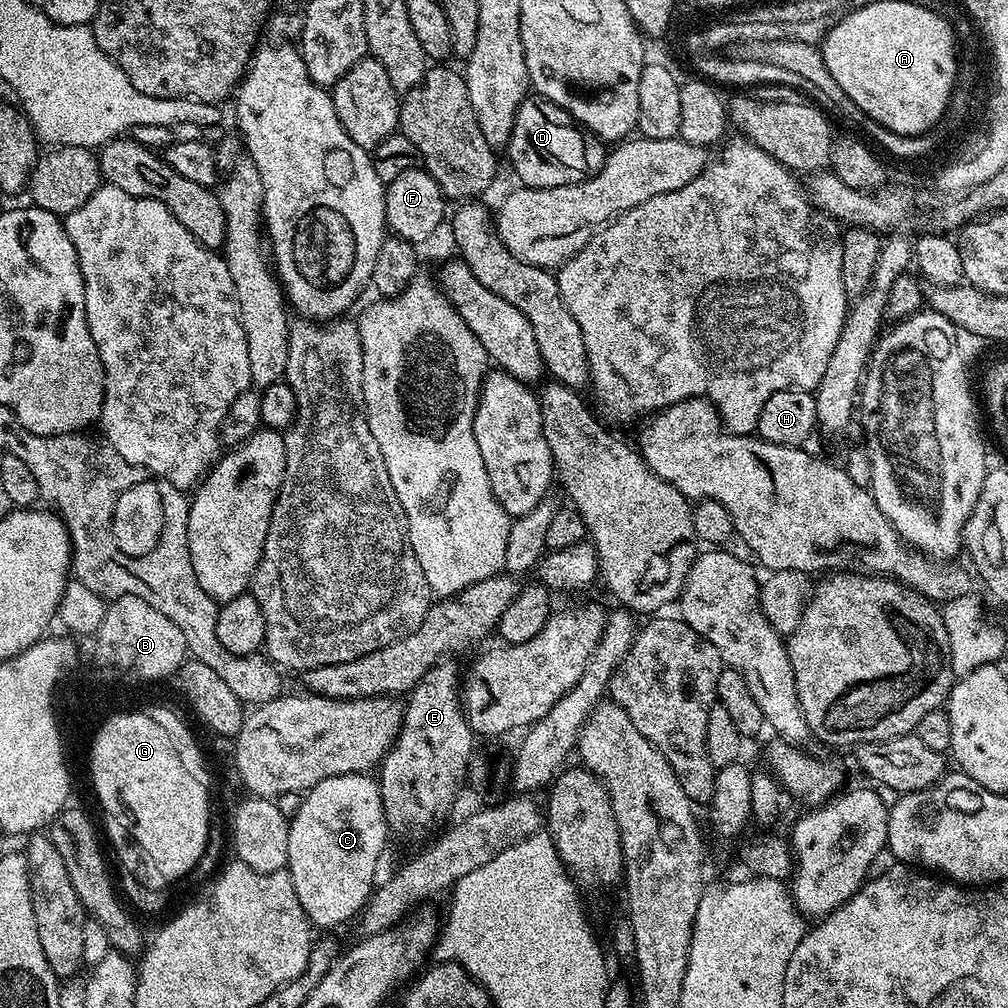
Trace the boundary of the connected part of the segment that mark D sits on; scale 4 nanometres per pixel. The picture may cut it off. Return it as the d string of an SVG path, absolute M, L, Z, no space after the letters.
M525 98L518 106L514 130L506 145L508 160L525 188L553 188L577 184L602 170L605 141L585 130L566 110L543 98Z

